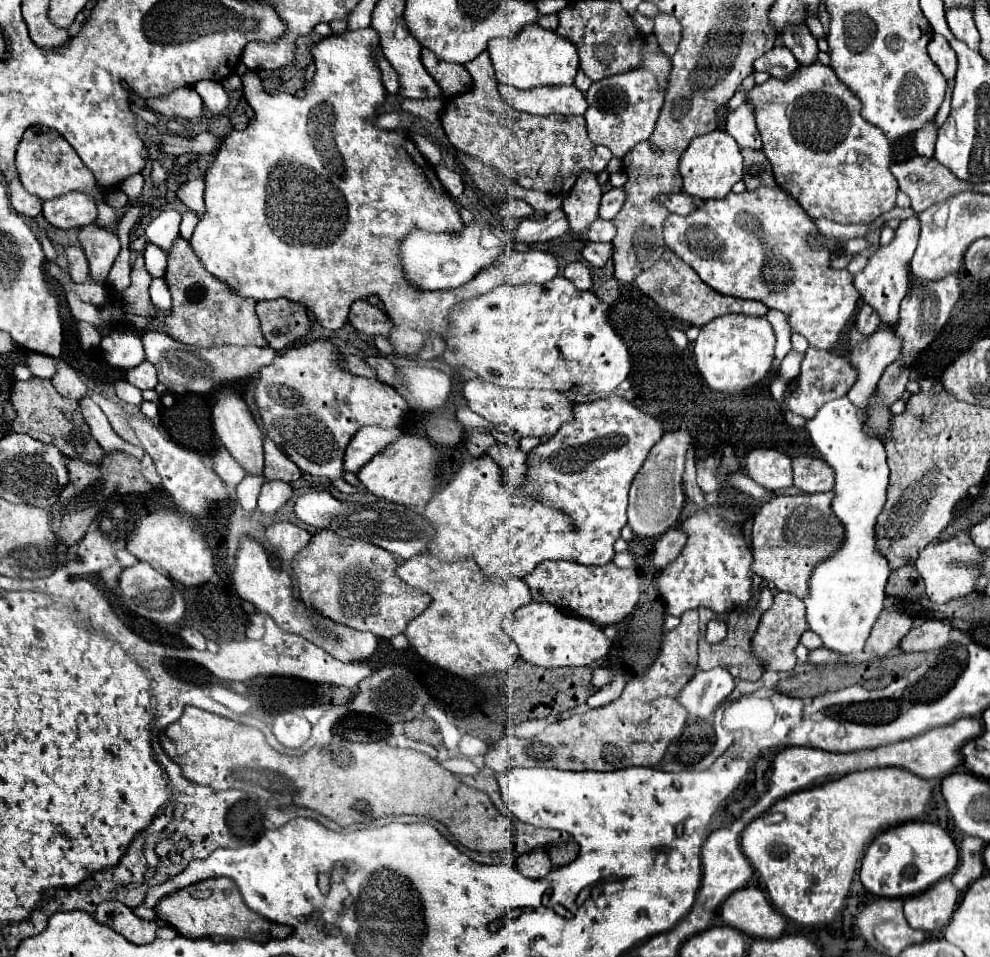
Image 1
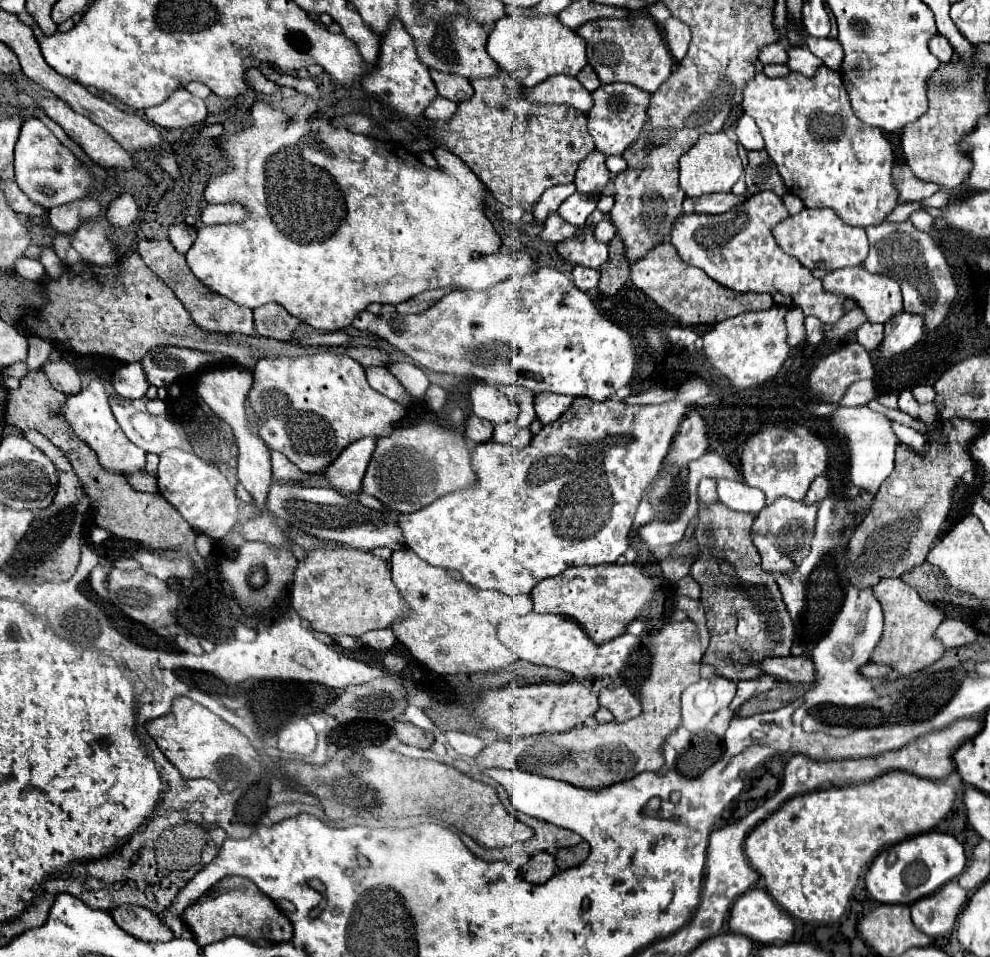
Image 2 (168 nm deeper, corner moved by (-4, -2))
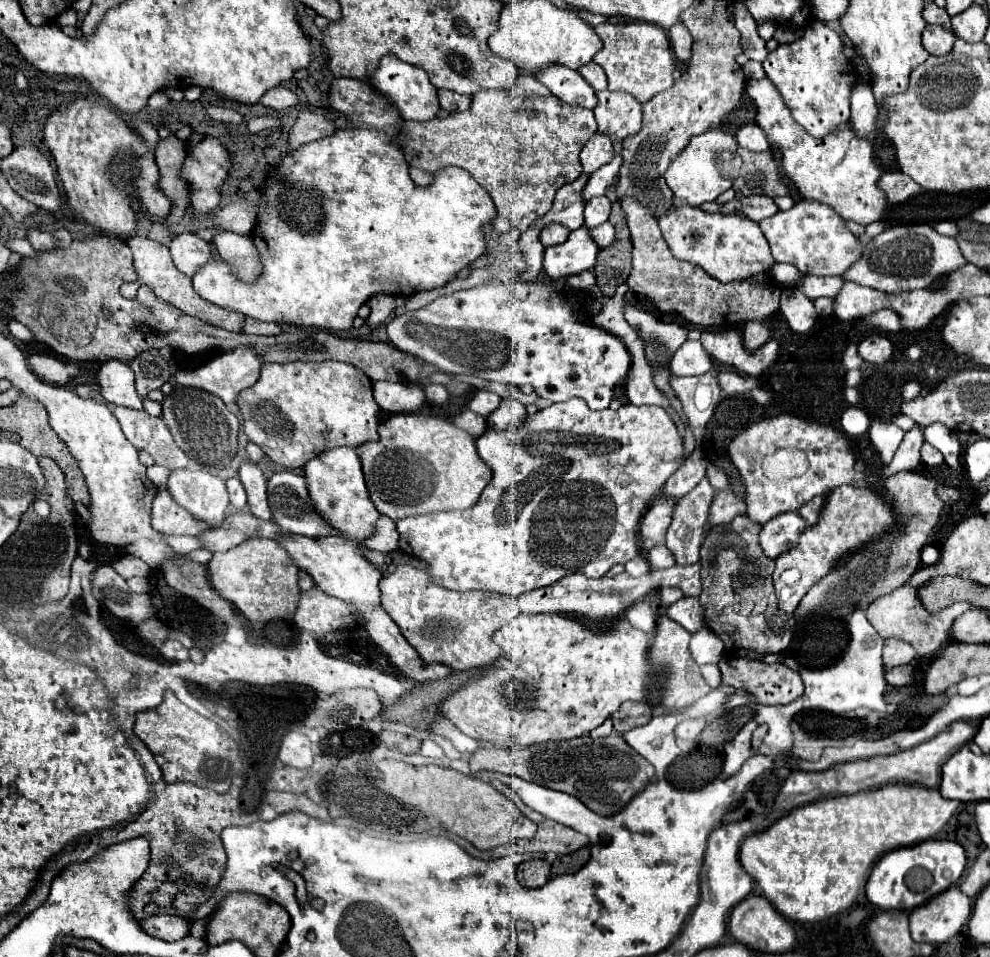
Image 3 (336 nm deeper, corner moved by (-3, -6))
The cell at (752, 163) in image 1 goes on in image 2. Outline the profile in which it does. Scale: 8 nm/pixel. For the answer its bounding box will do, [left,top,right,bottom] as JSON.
[744,151,786,197]

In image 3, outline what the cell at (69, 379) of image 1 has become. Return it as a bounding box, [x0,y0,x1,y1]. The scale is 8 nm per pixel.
[27,353,69,385]

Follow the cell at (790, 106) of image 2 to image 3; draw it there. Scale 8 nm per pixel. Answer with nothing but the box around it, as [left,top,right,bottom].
[747,77,887,225]

